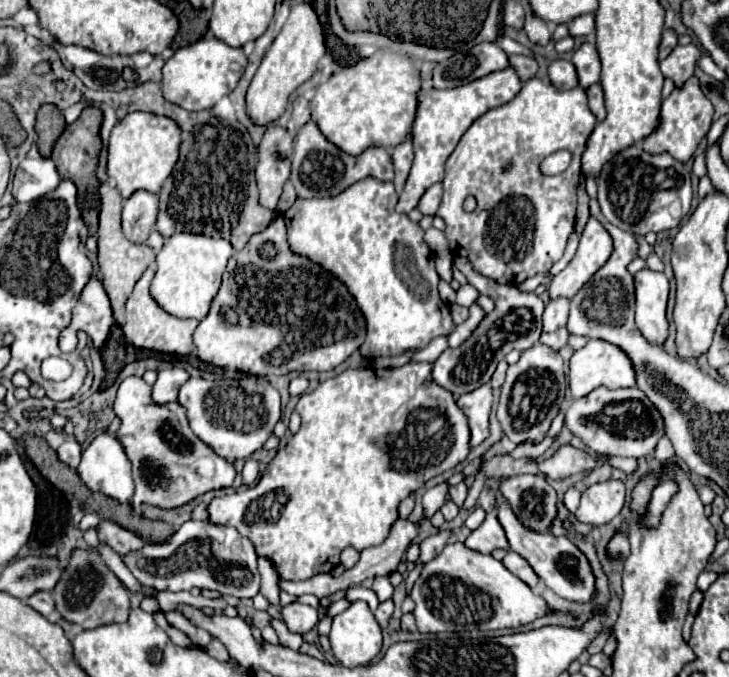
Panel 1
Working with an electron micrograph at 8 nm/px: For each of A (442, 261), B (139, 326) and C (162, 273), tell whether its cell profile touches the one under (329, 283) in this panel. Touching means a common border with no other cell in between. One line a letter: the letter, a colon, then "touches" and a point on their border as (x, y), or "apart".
A: apart
B: touches (192, 337)
C: touches (219, 287)

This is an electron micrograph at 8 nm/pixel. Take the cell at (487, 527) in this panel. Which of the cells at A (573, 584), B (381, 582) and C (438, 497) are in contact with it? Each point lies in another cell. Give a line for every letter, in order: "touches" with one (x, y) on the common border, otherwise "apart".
A: touches (502, 528)
B: apart
C: apart

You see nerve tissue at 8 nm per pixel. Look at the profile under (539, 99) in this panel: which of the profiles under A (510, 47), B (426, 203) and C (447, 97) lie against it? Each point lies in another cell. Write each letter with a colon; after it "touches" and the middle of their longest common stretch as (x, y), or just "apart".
A: apart
B: touches (441, 197)
C: touches (472, 123)

